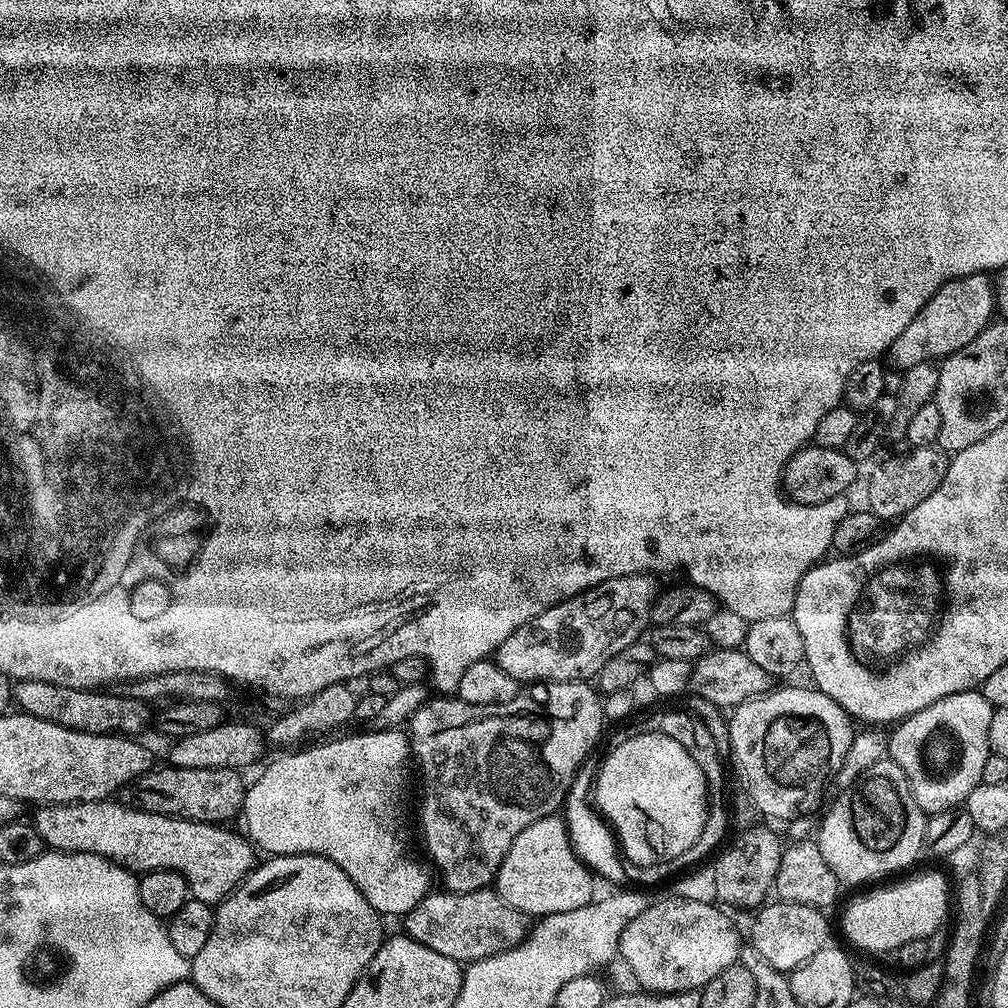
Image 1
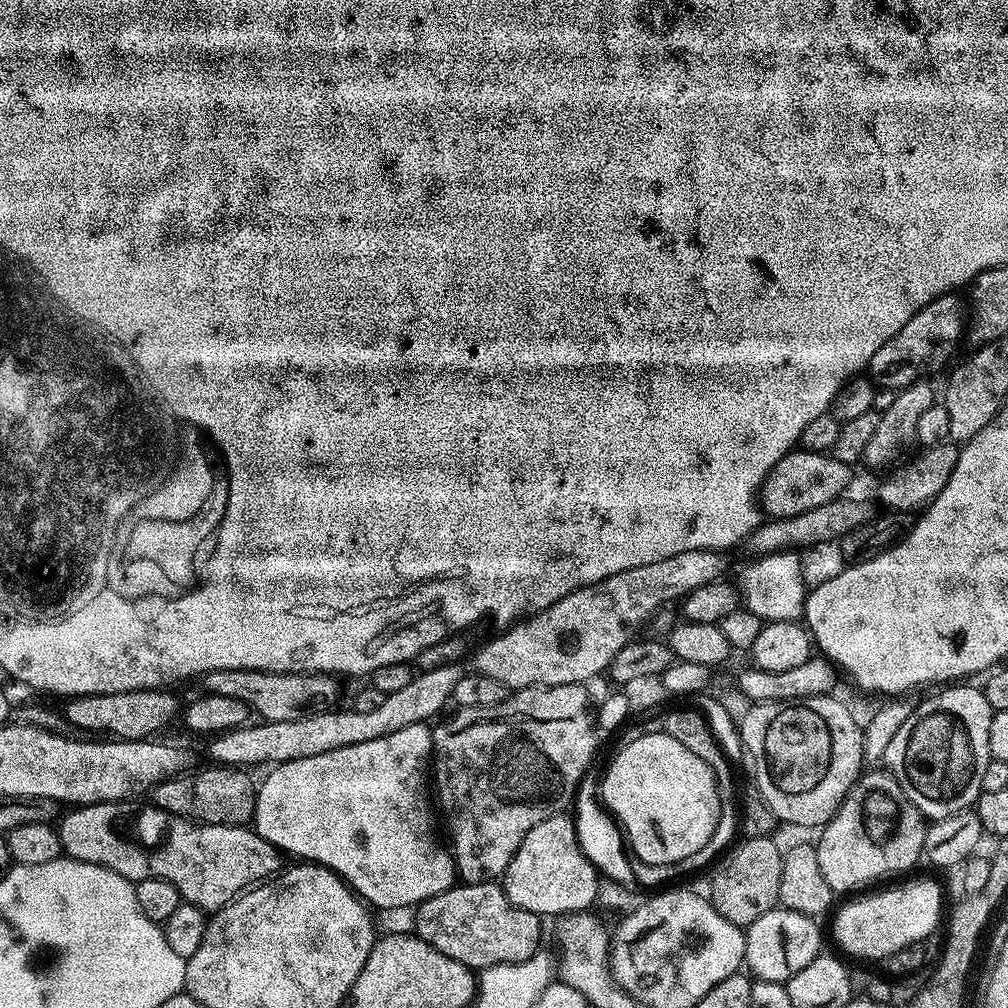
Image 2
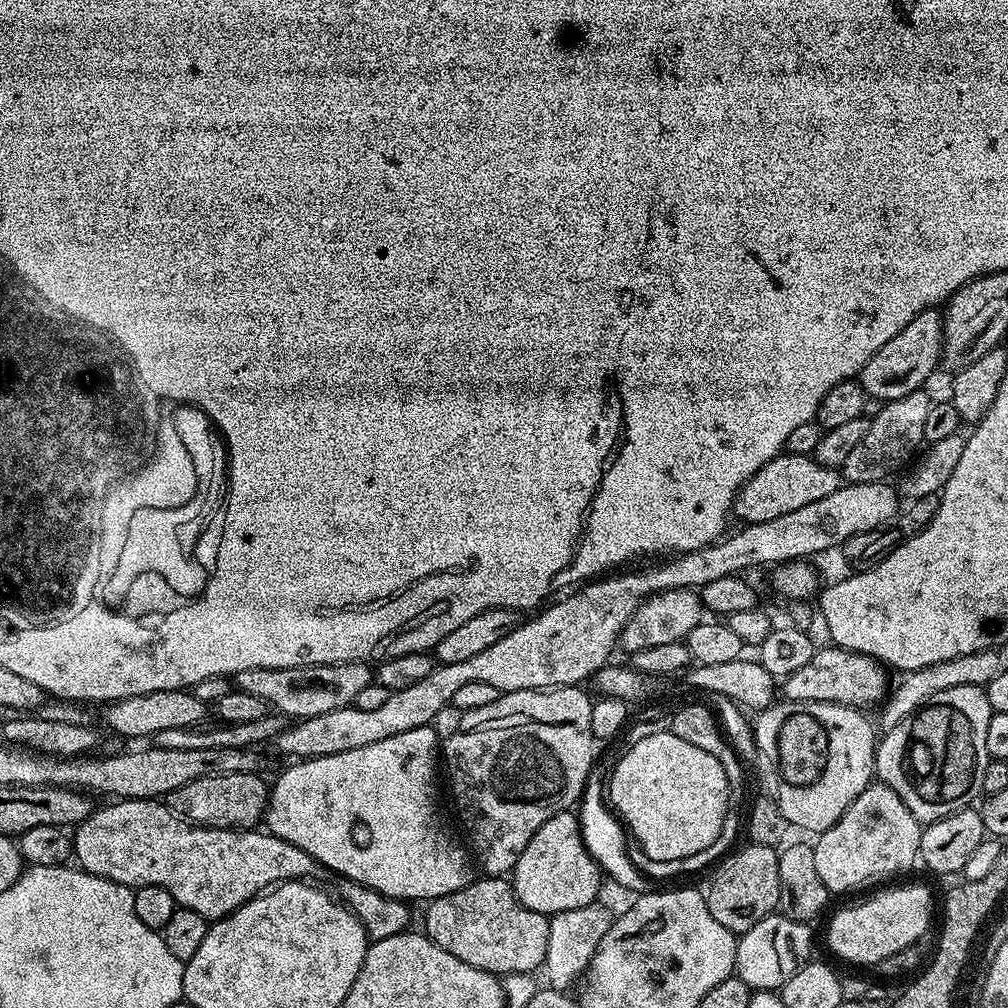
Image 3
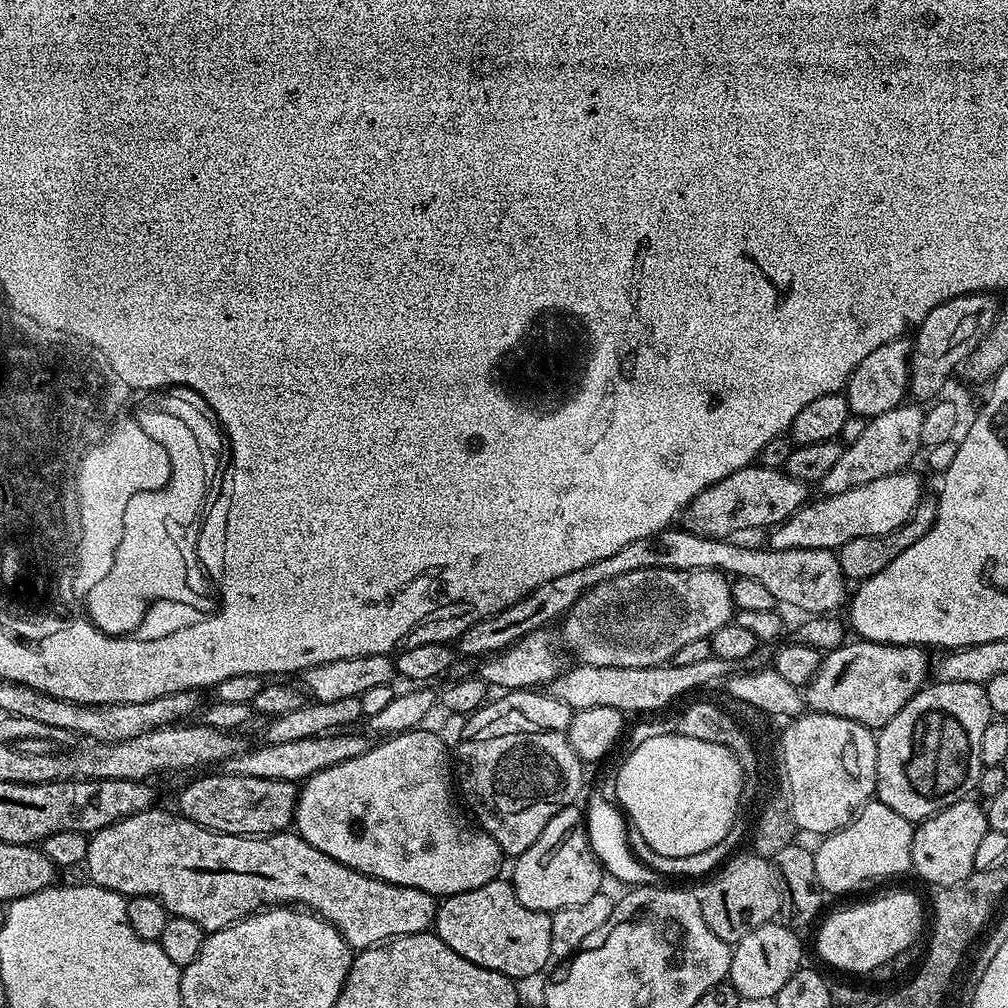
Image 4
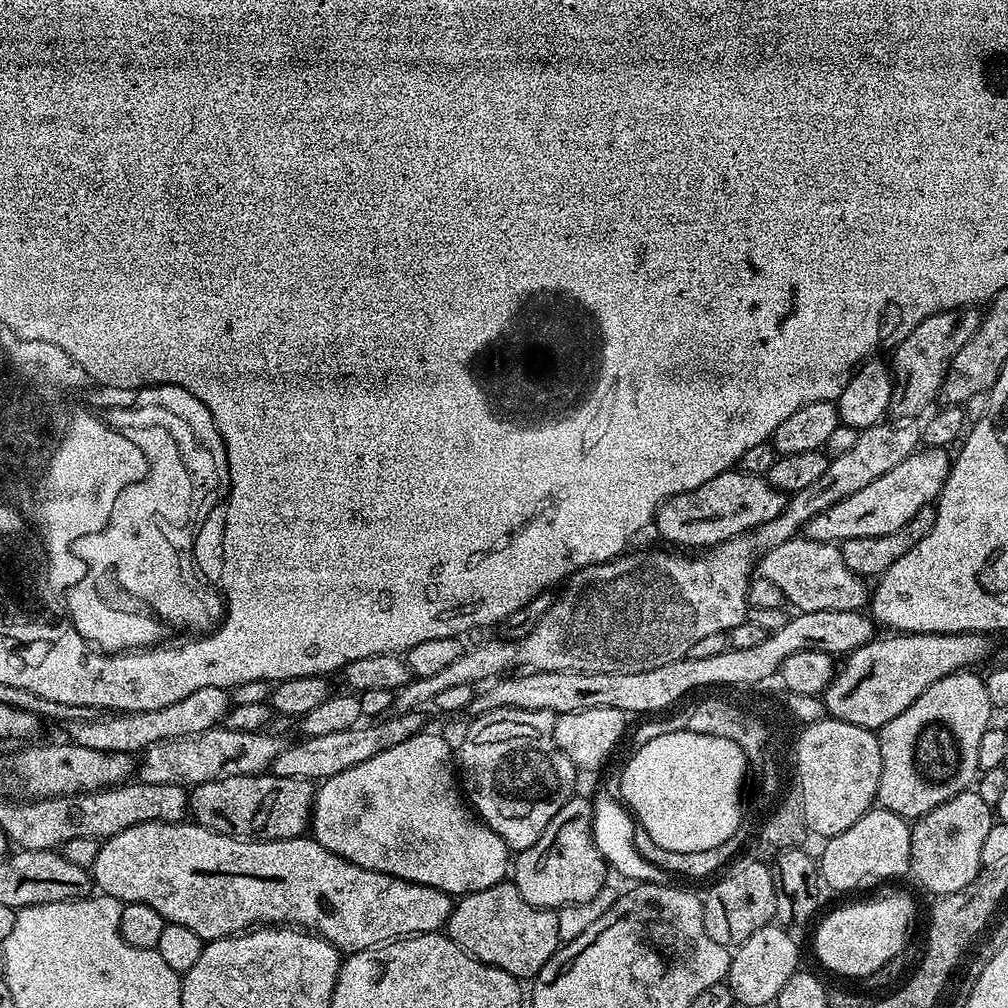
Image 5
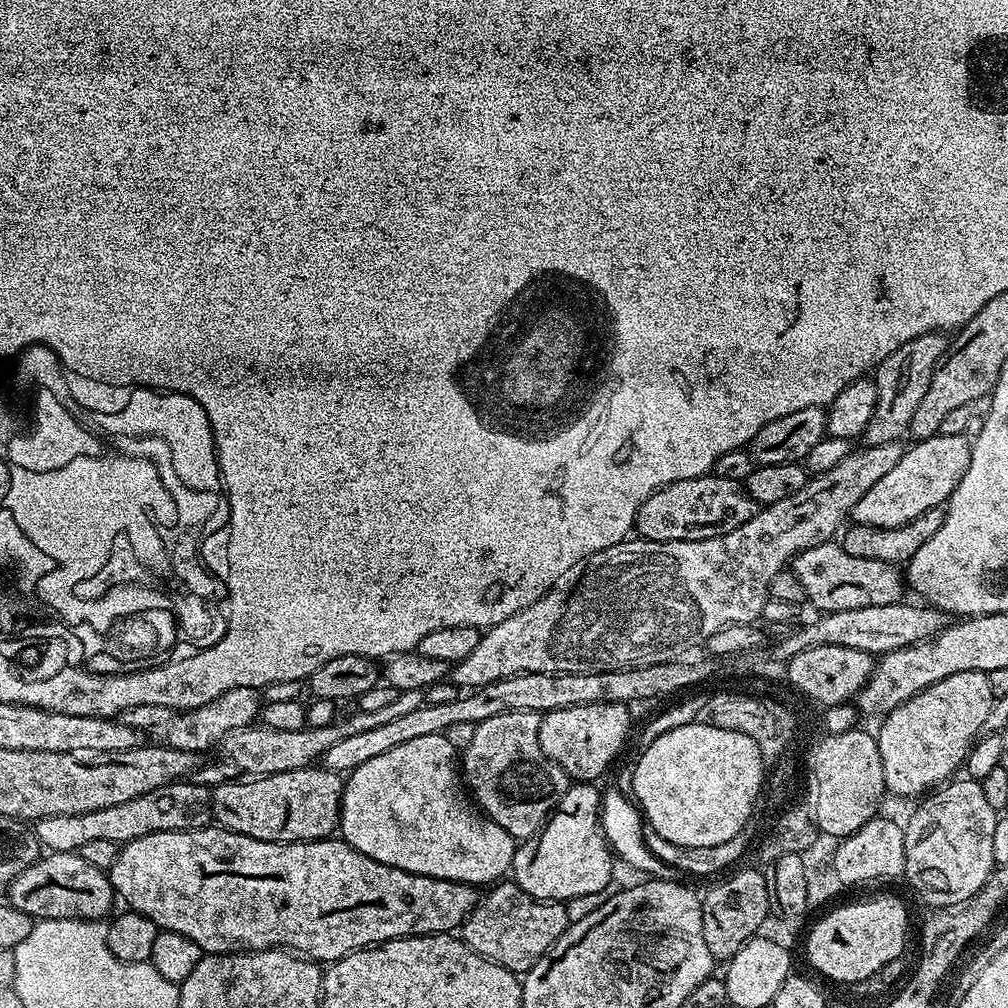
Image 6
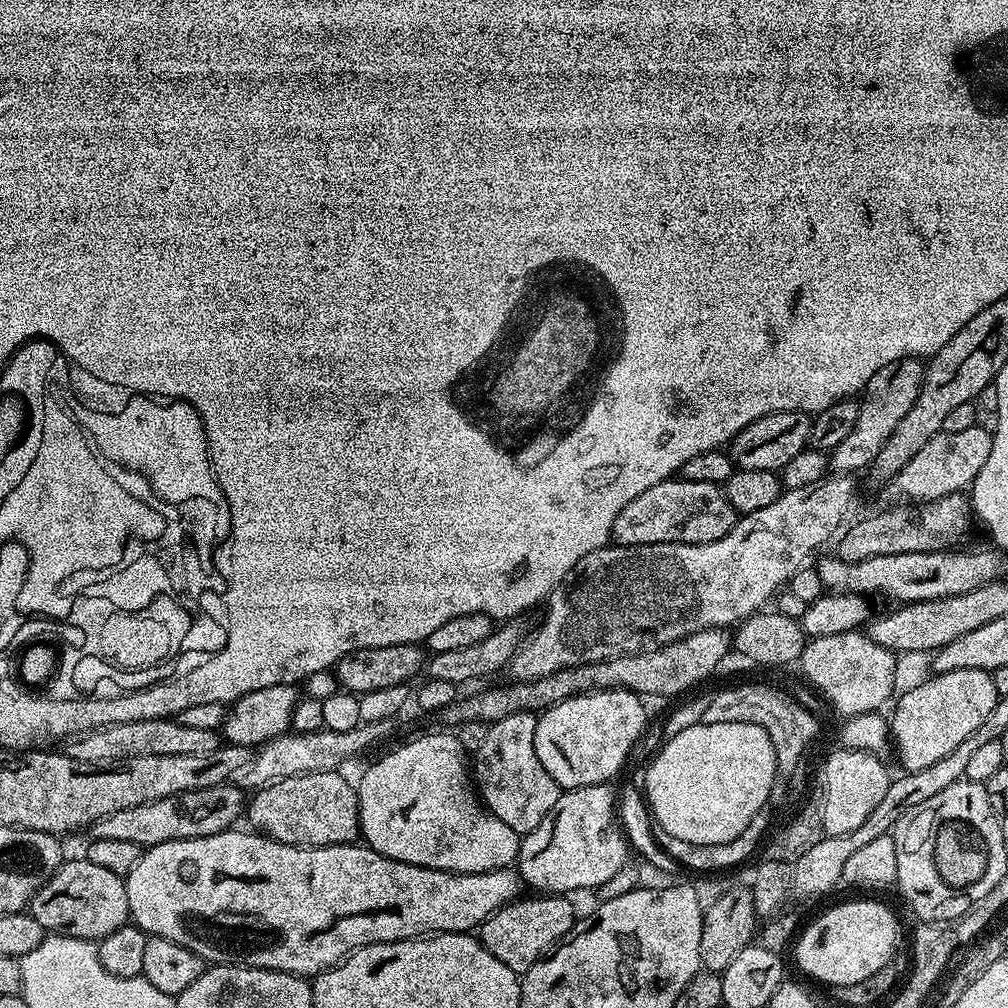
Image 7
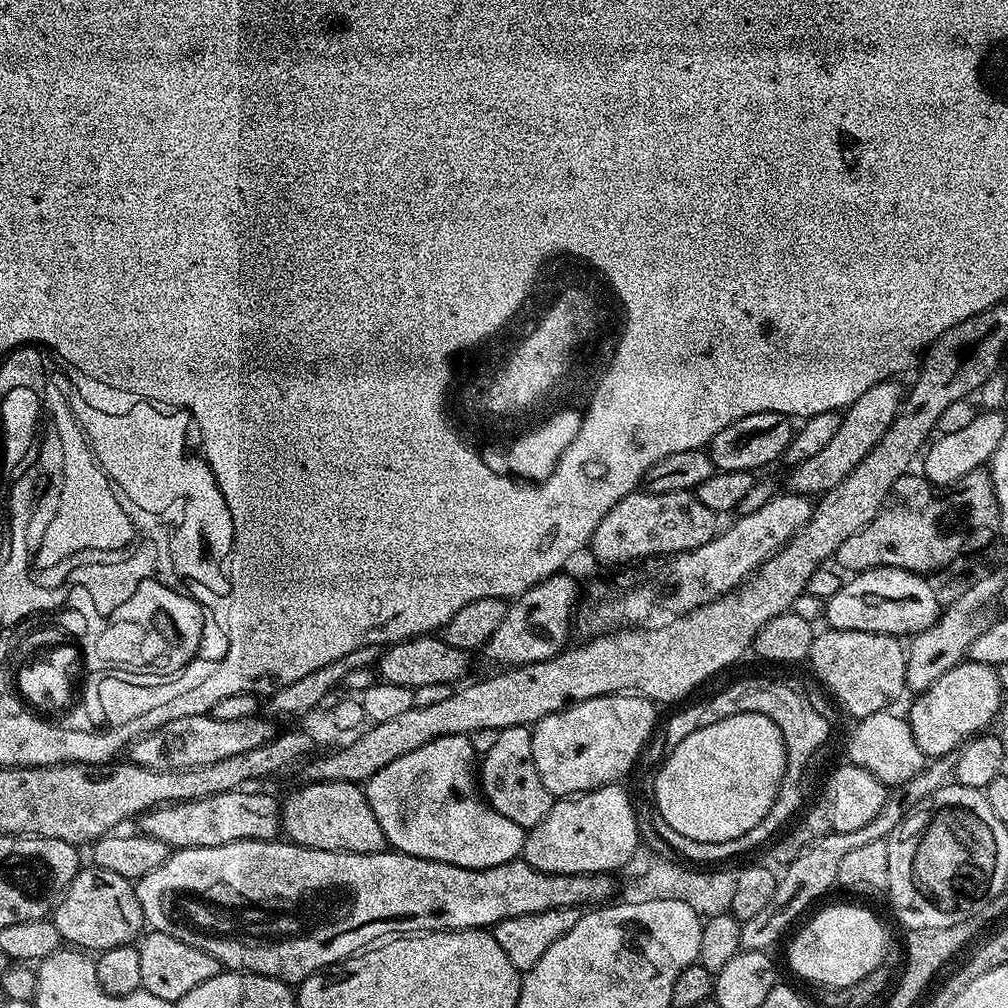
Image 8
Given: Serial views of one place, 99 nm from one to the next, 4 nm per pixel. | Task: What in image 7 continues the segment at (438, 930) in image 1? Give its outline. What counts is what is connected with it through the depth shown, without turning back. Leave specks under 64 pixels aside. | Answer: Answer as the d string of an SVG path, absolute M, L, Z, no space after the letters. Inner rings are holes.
M528 894L502 906L491 916L484 919L478 929L481 944L498 958L506 962L510 970L523 974L530 970L539 960L544 959L561 940L571 933L578 923L578 911L564 894Z

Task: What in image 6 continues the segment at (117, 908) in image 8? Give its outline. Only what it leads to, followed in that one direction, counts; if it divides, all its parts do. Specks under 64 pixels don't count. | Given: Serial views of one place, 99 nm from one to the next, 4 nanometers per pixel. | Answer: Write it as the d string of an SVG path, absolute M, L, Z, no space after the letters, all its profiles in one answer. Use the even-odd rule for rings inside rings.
M48 852L22 870L18 878L14 878L6 893L6 900L31 916L33 921L103 921L113 911L114 893L109 873L98 866L90 866L90 862L86 862L79 852Z

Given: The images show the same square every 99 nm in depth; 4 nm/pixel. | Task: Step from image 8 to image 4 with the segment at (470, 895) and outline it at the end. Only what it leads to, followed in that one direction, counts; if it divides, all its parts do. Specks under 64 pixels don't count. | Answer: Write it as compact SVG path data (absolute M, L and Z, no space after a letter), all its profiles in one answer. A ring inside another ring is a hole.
M159 806L148 808L133 816L116 820L102 830L91 833L88 841L87 879L106 890L114 890L122 897L153 896L166 906L173 916L198 922L205 933L217 932L259 912L265 906L303 906L329 920L344 936L353 950L383 944L395 936L409 936L429 931L436 922L437 897L410 886L398 886L376 880L342 866L334 858L322 854L292 830L273 832L271 836L231 836L211 832L179 814L171 816Z

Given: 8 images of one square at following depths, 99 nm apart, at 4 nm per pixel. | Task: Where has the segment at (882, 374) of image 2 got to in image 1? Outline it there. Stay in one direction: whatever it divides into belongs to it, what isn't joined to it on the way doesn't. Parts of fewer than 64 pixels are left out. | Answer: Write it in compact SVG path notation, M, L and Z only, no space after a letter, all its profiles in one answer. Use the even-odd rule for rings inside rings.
M989 273L966 274L946 282L932 295L930 302L914 314L914 322L910 322L910 326L906 326L906 330L902 330L902 334L898 334L892 343L890 357L896 363L893 365L897 369L907 370L919 364L939 362L945 356L962 350L988 327L995 308L994 280Z

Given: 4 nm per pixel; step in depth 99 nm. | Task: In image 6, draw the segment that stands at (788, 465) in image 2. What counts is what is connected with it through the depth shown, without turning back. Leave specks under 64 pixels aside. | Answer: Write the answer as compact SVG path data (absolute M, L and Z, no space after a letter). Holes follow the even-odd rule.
M709 474L658 488L650 498L646 498L646 502L642 502L634 528L646 540L718 538L730 534L730 530L738 530L742 522L750 522L757 511L758 505L749 498L743 484Z

